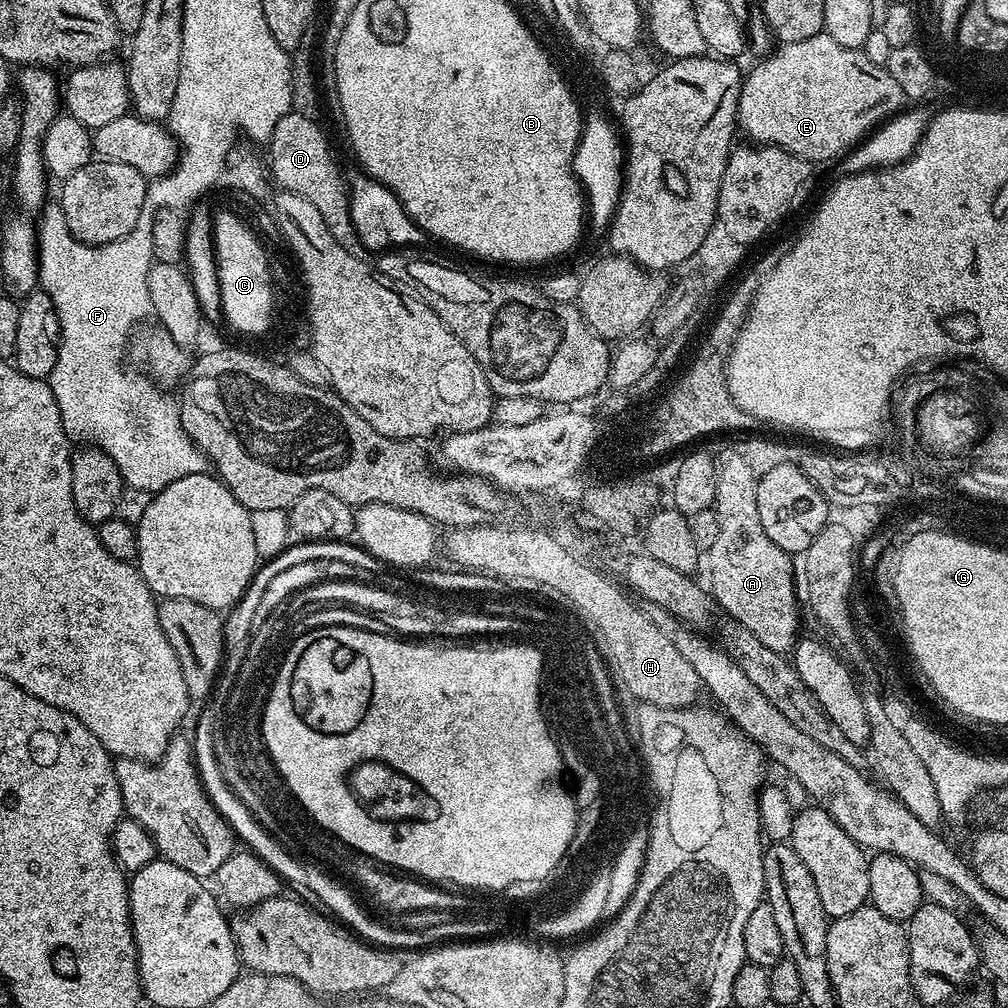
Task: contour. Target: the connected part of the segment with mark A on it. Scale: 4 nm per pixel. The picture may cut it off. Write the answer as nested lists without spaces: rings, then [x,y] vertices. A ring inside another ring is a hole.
[[[724,452],[718,456],[714,509],[720,529],[714,546],[706,551],[710,593],[731,619],[750,630],[764,646],[788,654],[802,632],[802,612],[796,609],[798,580],[792,577],[793,557],[779,549],[762,528],[756,481],[738,453]]]

